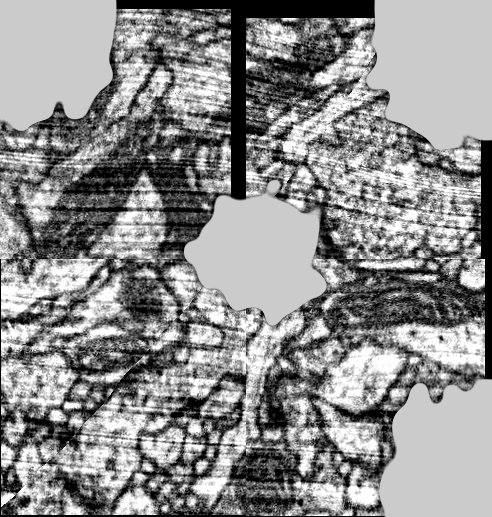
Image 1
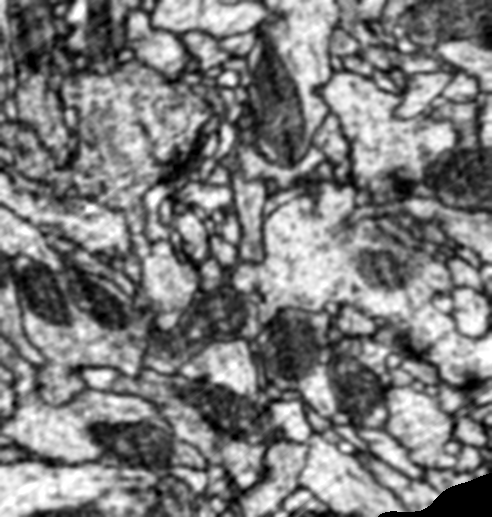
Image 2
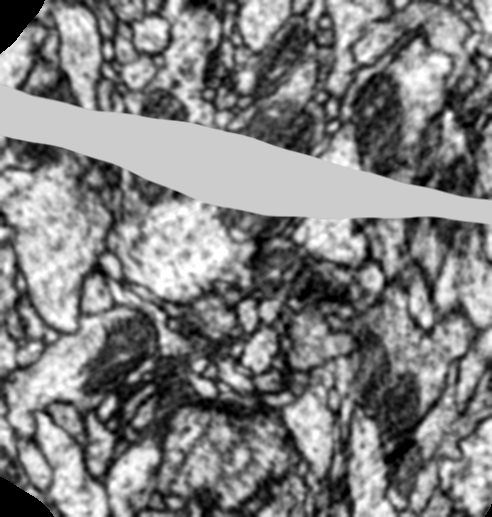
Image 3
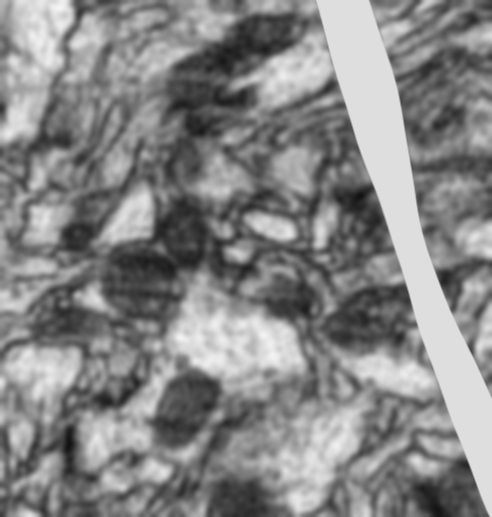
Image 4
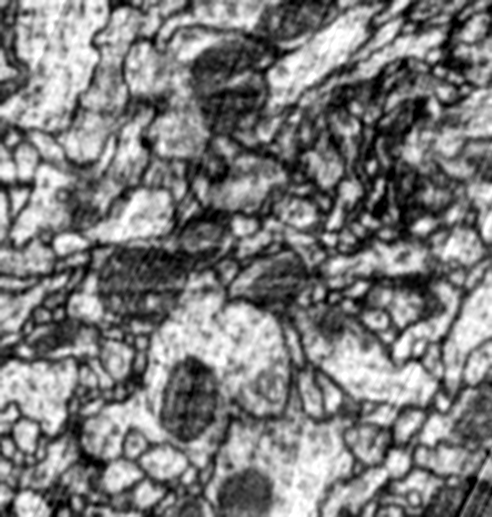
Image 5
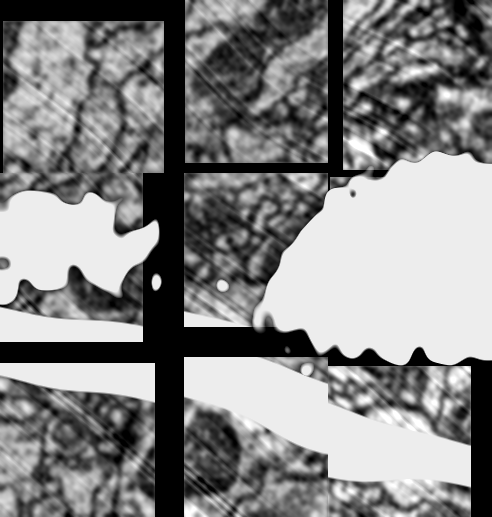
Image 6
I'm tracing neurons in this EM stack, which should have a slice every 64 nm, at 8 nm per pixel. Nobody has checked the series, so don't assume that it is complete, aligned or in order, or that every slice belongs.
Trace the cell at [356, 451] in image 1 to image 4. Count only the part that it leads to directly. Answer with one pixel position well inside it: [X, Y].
[361, 503]

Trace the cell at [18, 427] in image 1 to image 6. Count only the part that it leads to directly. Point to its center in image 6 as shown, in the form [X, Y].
[7, 511]

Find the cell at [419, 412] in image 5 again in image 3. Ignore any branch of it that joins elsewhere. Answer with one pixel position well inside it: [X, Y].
[13, 325]

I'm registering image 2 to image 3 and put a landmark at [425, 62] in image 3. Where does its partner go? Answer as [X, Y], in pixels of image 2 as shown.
[254, 472]

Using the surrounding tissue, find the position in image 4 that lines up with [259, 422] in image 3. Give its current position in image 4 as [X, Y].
[339, 192]

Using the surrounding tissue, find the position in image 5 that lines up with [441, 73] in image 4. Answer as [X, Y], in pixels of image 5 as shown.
[395, 81]

